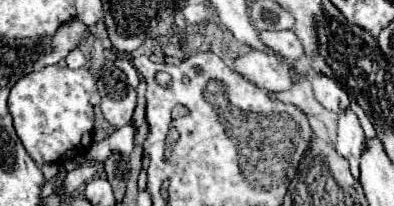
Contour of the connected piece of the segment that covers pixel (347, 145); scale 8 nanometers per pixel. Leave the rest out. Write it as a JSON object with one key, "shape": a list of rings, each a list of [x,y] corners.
{"shape":[[[347,110],[339,116],[339,132],[337,132],[335,150],[349,160],[351,174],[357,180],[359,180],[359,164],[361,164],[363,148],[365,148],[365,136],[359,126],[359,120],[353,110]]]}

